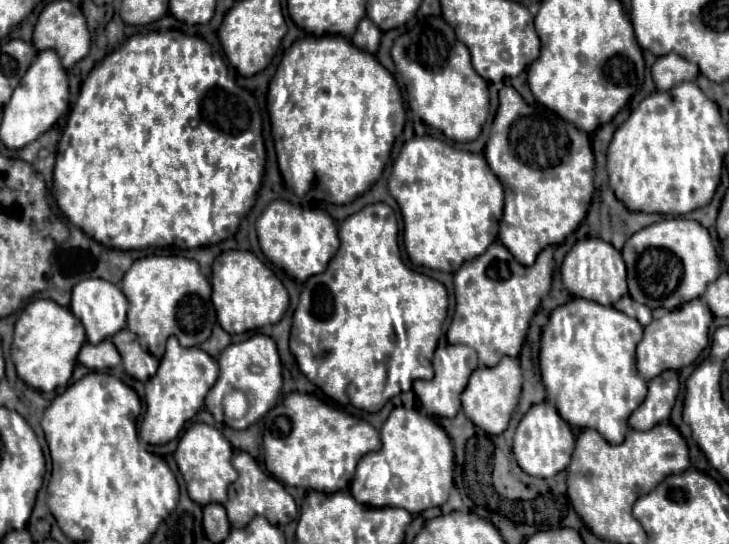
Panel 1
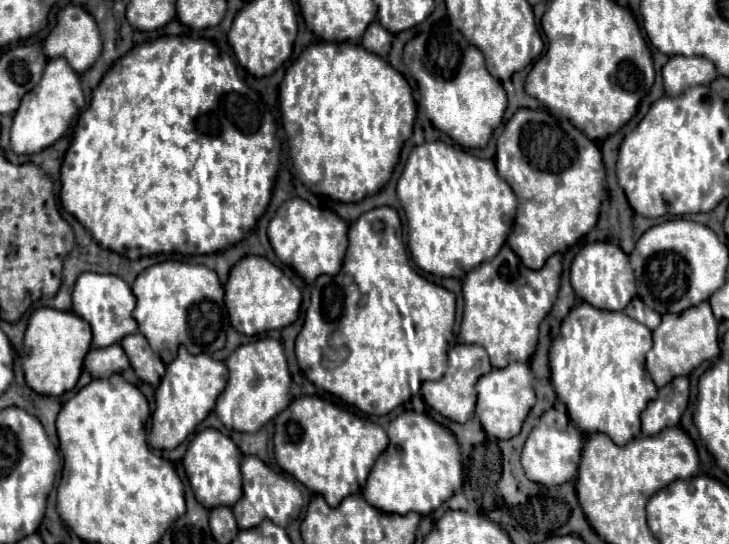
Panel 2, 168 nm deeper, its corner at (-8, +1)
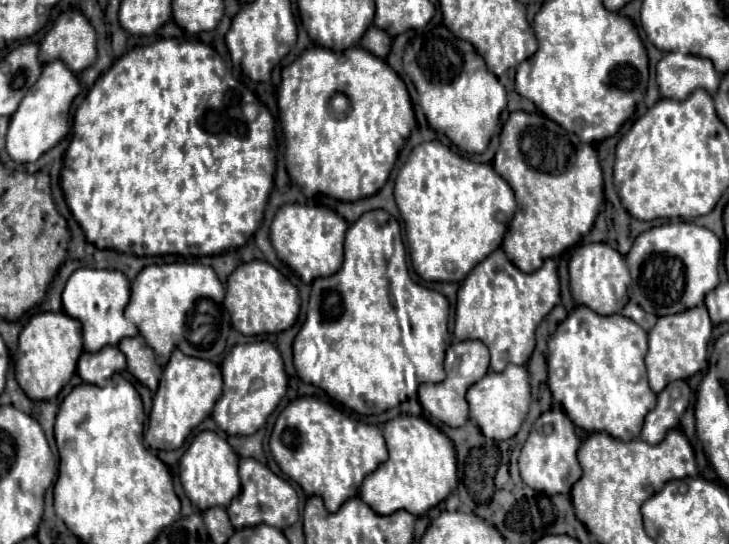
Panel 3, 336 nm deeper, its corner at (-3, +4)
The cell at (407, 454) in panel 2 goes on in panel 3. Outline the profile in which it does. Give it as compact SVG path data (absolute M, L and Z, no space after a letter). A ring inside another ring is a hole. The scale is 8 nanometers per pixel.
M401 415L383 427L389 459L377 467L361 485L361 499L377 513L391 515L399 509L425 515L458 486L455 447L447 435L421 417Z

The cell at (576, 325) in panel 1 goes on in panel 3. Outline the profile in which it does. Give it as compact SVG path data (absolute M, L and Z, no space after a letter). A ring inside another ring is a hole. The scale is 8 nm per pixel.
M577 307L569 317L559 323L555 335L549 339L547 353L548 387L553 399L563 405L567 417L585 431L603 431L615 439L631 441L637 439L643 427L645 415L655 407L657 395L647 383L645 371L645 353L647 353L647 333L631 319L623 315L595 315L589 307Z

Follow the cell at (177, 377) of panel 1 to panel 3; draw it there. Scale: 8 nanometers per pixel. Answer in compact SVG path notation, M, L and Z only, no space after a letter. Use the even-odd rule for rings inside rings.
M179 349L173 351L169 363L163 369L159 389L153 397L153 409L149 415L149 429L145 433L145 445L151 449L173 451L179 449L191 431L211 415L215 401L223 389L221 369L205 359L183 355Z

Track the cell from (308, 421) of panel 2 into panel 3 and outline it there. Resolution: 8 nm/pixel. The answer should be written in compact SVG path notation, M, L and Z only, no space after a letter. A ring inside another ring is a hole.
M316 397L297 398L279 413L271 439L269 439L269 447L271 447L271 453L273 453L279 469L289 479L297 481L307 495L319 495L325 501L325 507L329 513L335 513L347 499L357 497L363 477L369 475L371 471L375 471L375 467L379 467L387 459L385 439L377 425L361 423L361 421L345 415L341 409L331 403Z

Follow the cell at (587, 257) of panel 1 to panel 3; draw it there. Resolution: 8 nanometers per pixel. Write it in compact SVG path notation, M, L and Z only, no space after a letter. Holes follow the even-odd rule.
M607 243L579 245L569 261L569 285L571 295L579 305L585 305L599 315L615 315L627 303L627 287L629 287L627 263L623 255L619 255Z

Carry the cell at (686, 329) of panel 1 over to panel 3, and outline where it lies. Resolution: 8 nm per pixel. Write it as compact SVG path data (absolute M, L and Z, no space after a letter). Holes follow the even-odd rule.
M693 307L691 311L683 311L679 315L659 317L655 327L649 331L649 351L645 357L649 387L655 393L661 393L669 381L689 379L697 371L707 367L707 343L711 339L713 323L707 315L707 309Z

